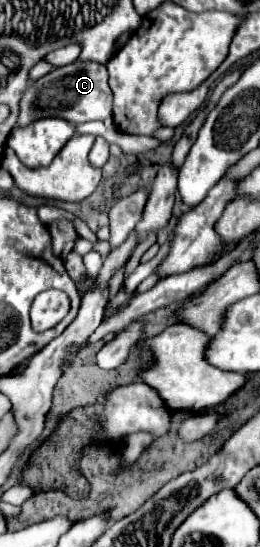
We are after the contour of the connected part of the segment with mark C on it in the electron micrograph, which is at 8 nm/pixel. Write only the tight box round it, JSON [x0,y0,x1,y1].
[16,63,112,127]

